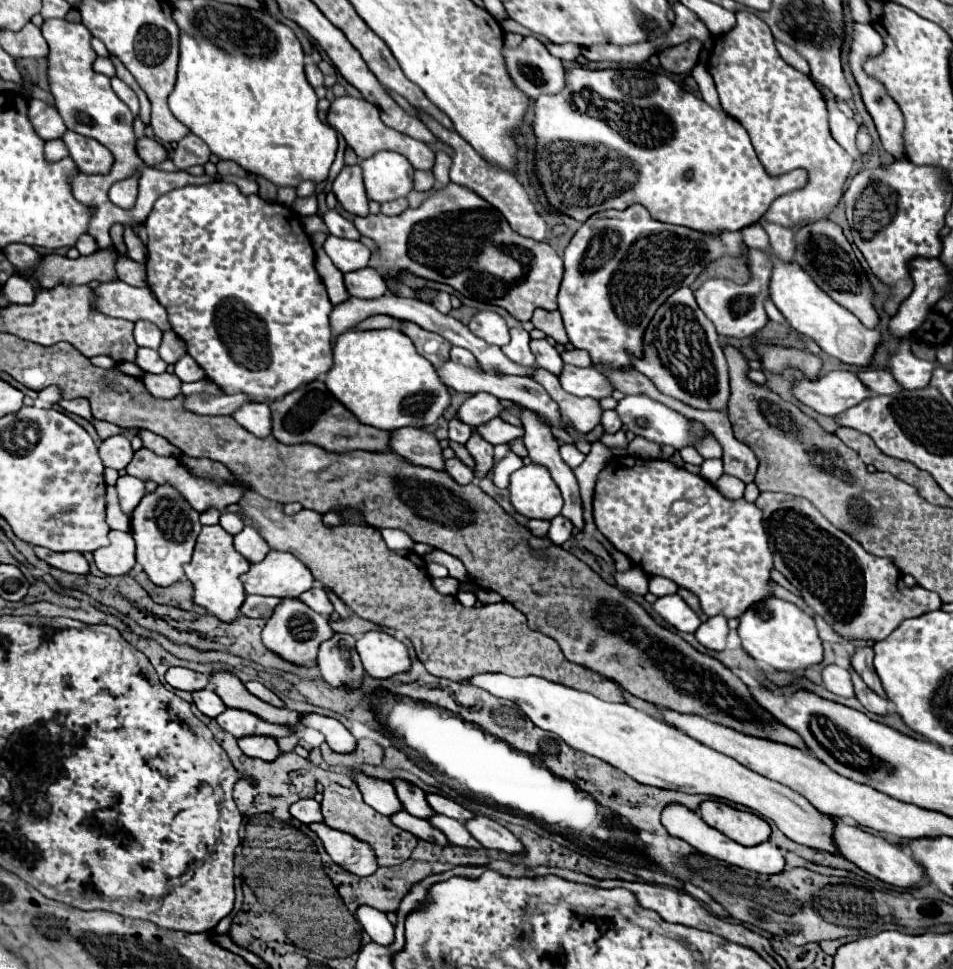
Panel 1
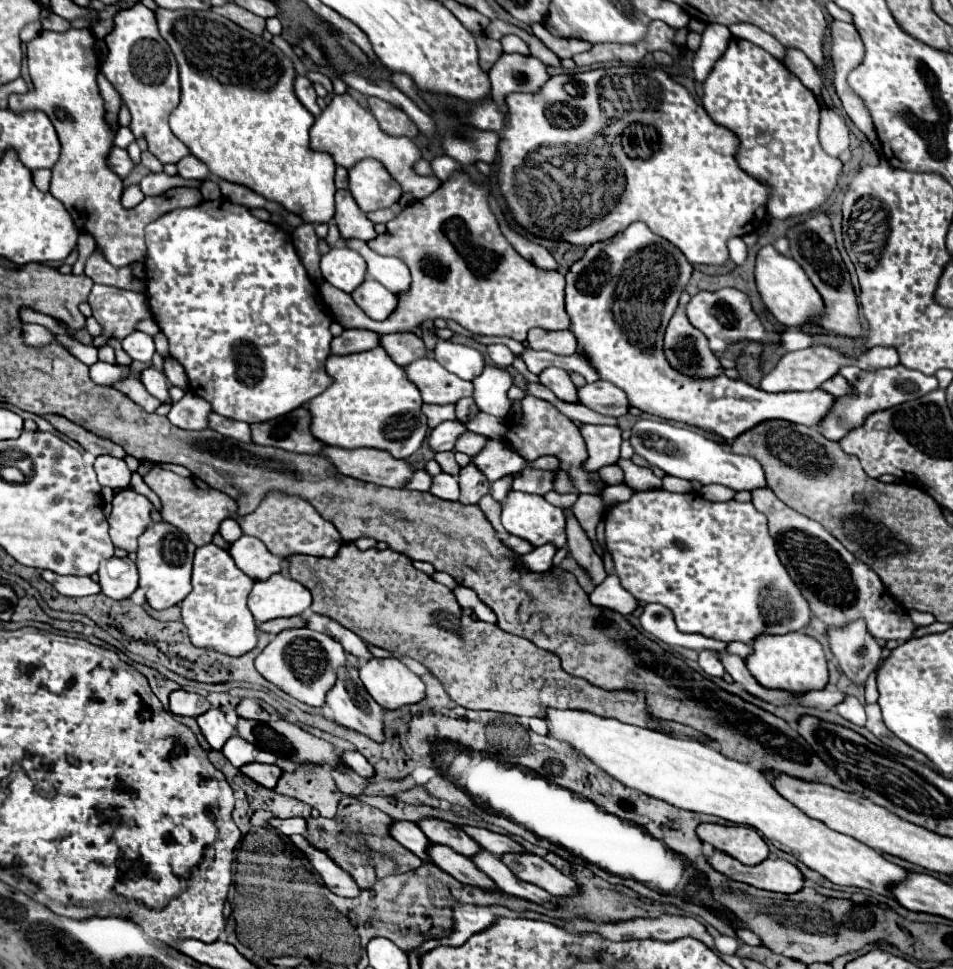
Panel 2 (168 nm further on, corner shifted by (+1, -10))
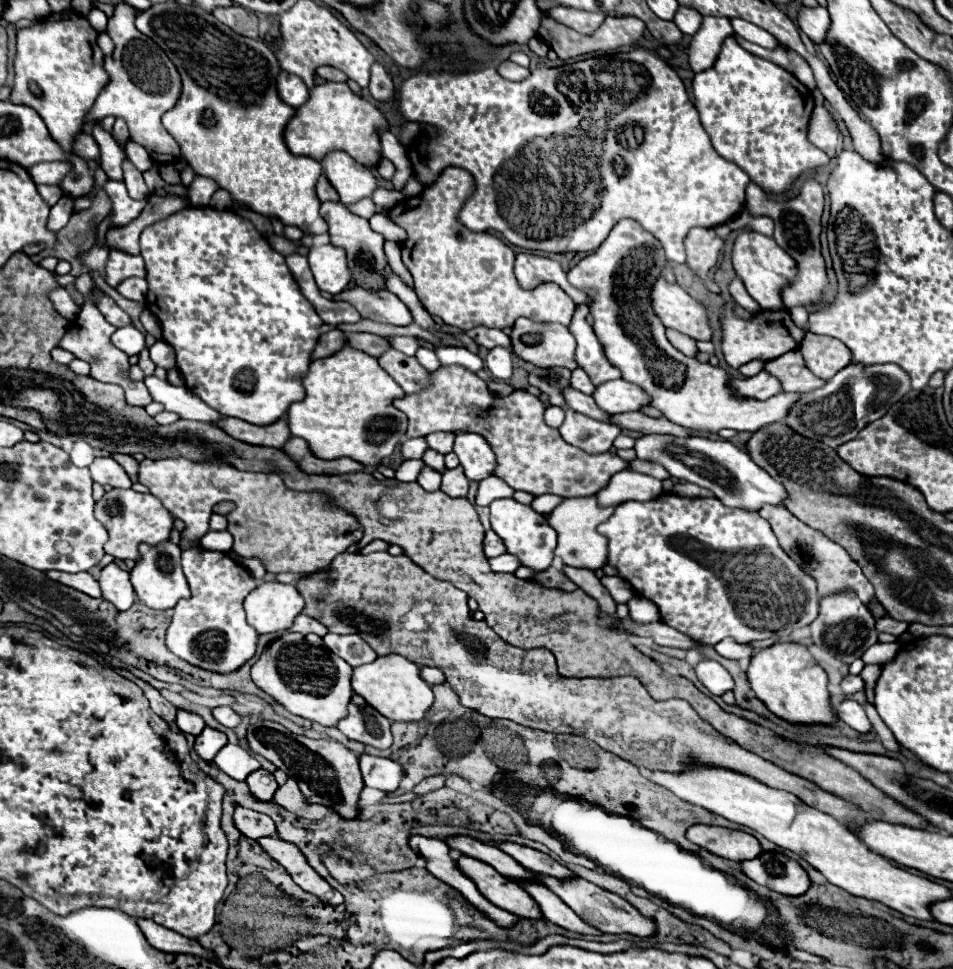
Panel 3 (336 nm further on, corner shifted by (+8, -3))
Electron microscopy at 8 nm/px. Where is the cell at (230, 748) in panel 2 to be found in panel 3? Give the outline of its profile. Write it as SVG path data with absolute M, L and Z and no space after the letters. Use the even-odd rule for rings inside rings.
M226 744L214 758L214 764L234 780L244 782L250 772L256 772L260 764L238 744Z

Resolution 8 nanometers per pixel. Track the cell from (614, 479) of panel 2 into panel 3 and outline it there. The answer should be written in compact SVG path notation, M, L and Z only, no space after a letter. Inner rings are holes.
M637 458L630 462L629 469L642 474L651 475L661 481L671 478L670 474L661 465L642 461Z

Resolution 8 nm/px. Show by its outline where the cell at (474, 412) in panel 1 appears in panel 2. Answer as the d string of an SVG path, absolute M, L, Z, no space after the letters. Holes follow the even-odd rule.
M457 421L451 423L439 423L439 427L435 427L435 431L431 431L431 437L429 437L429 445L431 449L437 453L437 451L453 451L455 449L455 439L459 439L459 435L467 433L467 427L463 421Z

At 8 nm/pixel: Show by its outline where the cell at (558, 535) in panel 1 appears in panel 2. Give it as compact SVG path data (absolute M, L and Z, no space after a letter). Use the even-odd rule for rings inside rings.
M547 543L547 545L535 547L531 553L523 555L521 563L523 563L523 567L527 567L527 569L531 569L535 573L543 573L543 571L551 569L555 553L557 553L557 547L553 543Z

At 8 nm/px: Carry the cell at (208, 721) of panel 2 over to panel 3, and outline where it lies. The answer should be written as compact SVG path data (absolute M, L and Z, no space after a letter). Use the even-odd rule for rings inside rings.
M204 728L204 732L196 738L196 754L206 760L206 762L212 762L216 752L220 752L220 748L224 748L224 744L228 744L226 736L218 730L212 730L212 728Z

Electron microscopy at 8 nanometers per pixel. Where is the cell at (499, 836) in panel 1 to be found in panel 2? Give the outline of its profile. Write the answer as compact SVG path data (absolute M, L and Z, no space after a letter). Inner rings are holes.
M511 851L511 855L501 855L499 859L513 871L515 877L539 885L551 895L571 895L577 891L577 883L573 879L565 877L553 865L533 853L525 851L523 855L515 855L515 851Z

